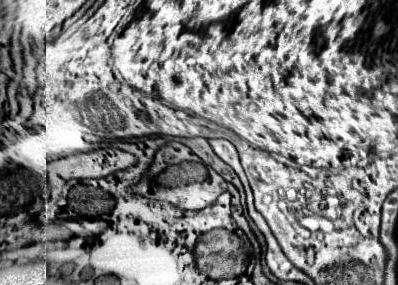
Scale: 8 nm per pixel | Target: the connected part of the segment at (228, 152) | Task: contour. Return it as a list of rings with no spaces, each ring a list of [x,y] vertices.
[[[210,139],[210,145],[212,145],[214,153],[216,153],[224,163],[228,163],[228,165],[236,171],[236,175],[240,177],[240,181],[246,181],[246,175],[244,175],[244,169],[242,169],[242,165],[240,165],[236,147],[234,147],[228,139]]]

